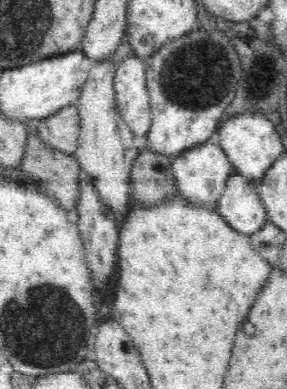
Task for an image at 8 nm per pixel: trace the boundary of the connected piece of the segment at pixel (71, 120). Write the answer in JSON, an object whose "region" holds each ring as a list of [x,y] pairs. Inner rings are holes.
{"region":[[[76,105],[60,108],[52,115],[35,123],[41,141],[56,151],[71,155],[76,151],[80,134],[80,116]]]}

